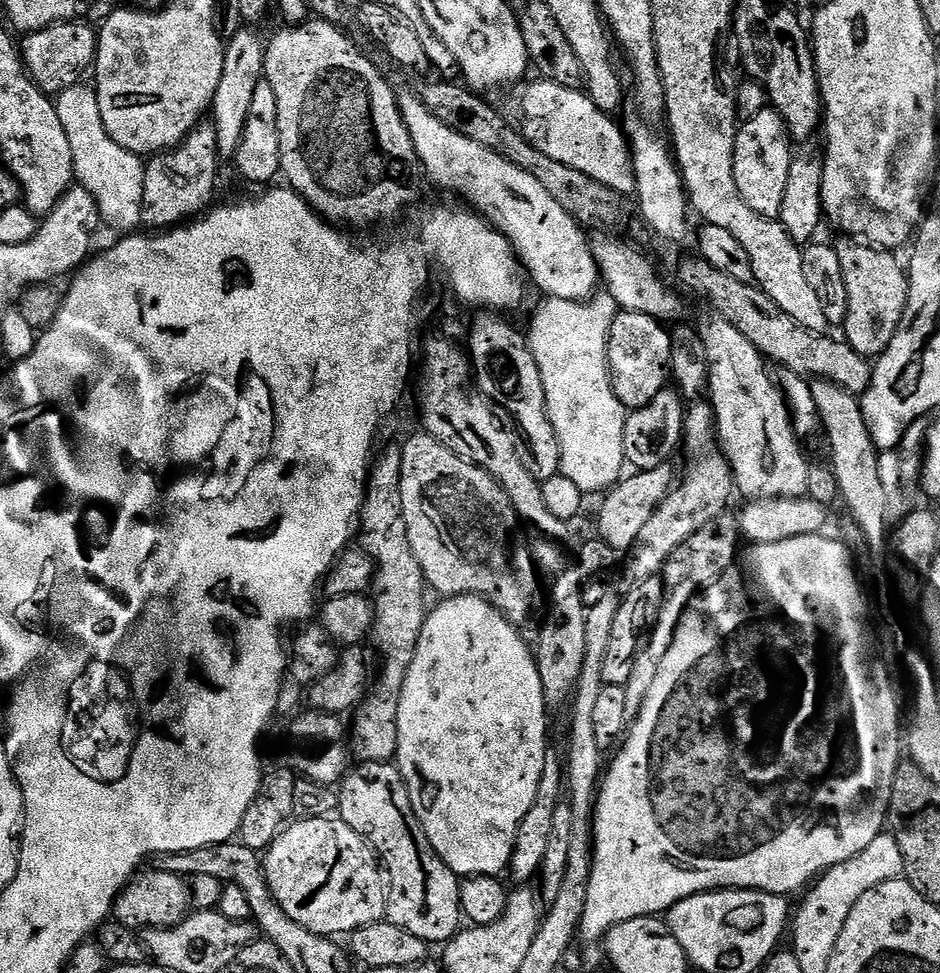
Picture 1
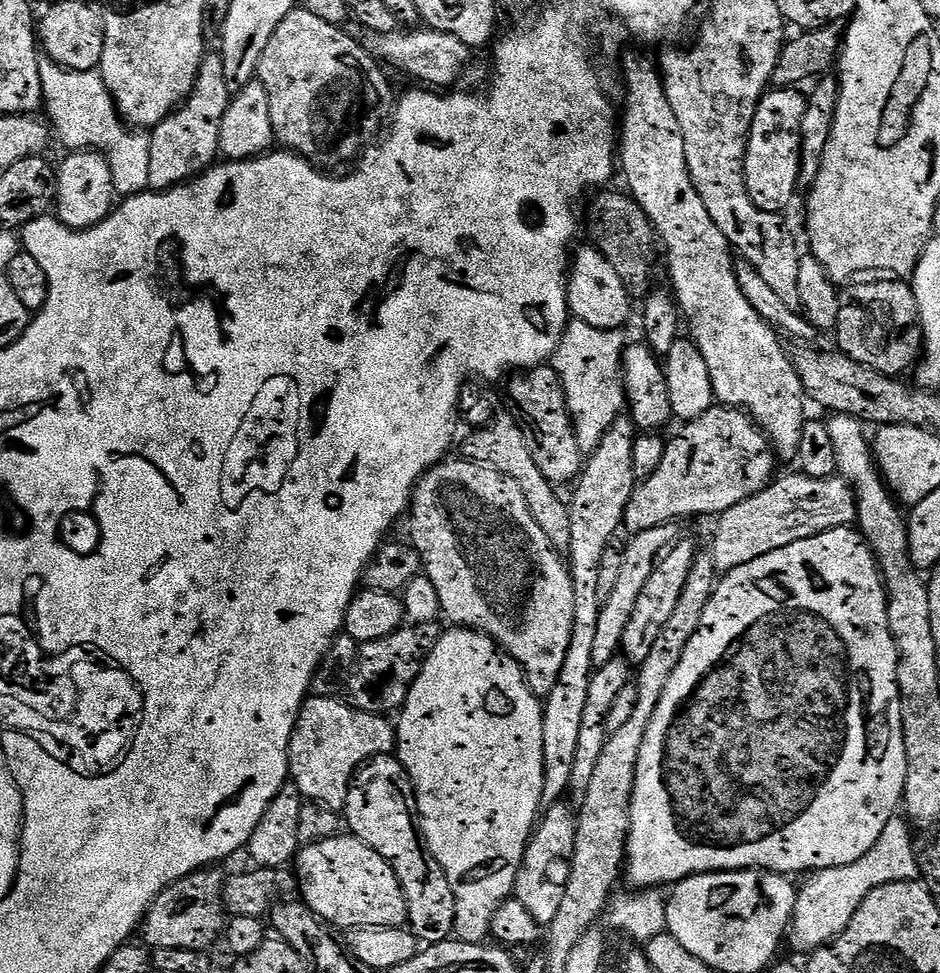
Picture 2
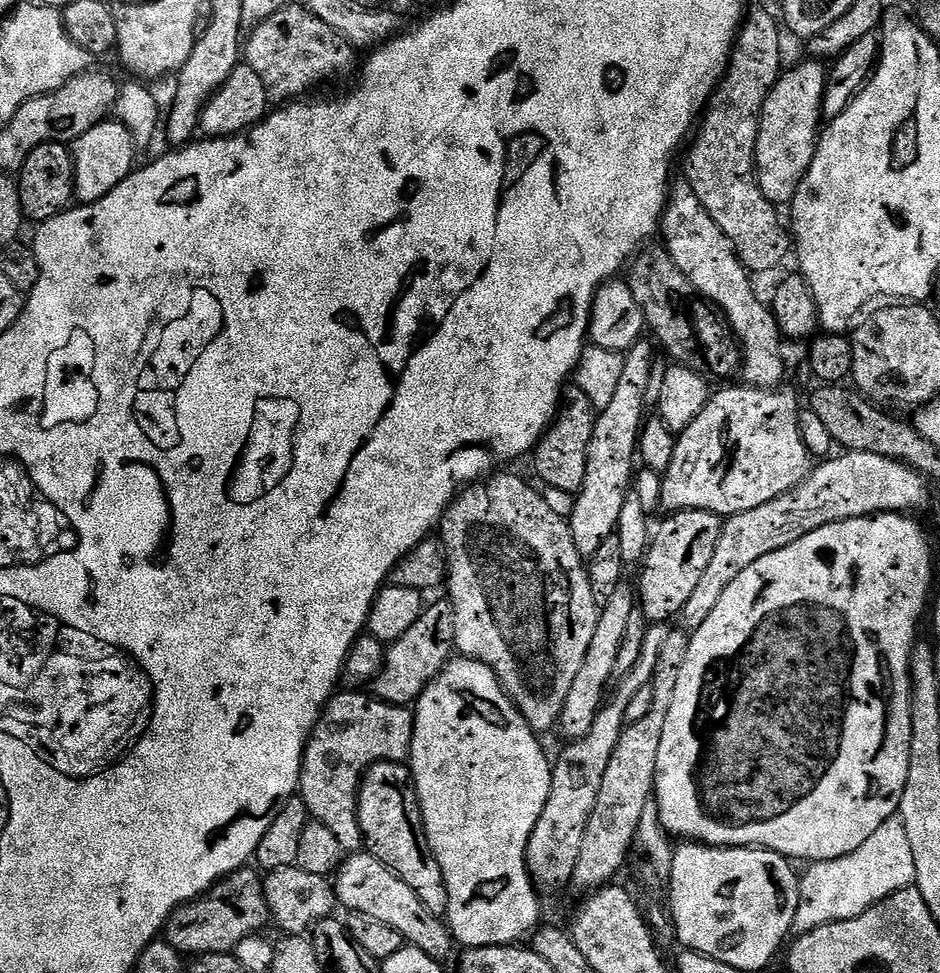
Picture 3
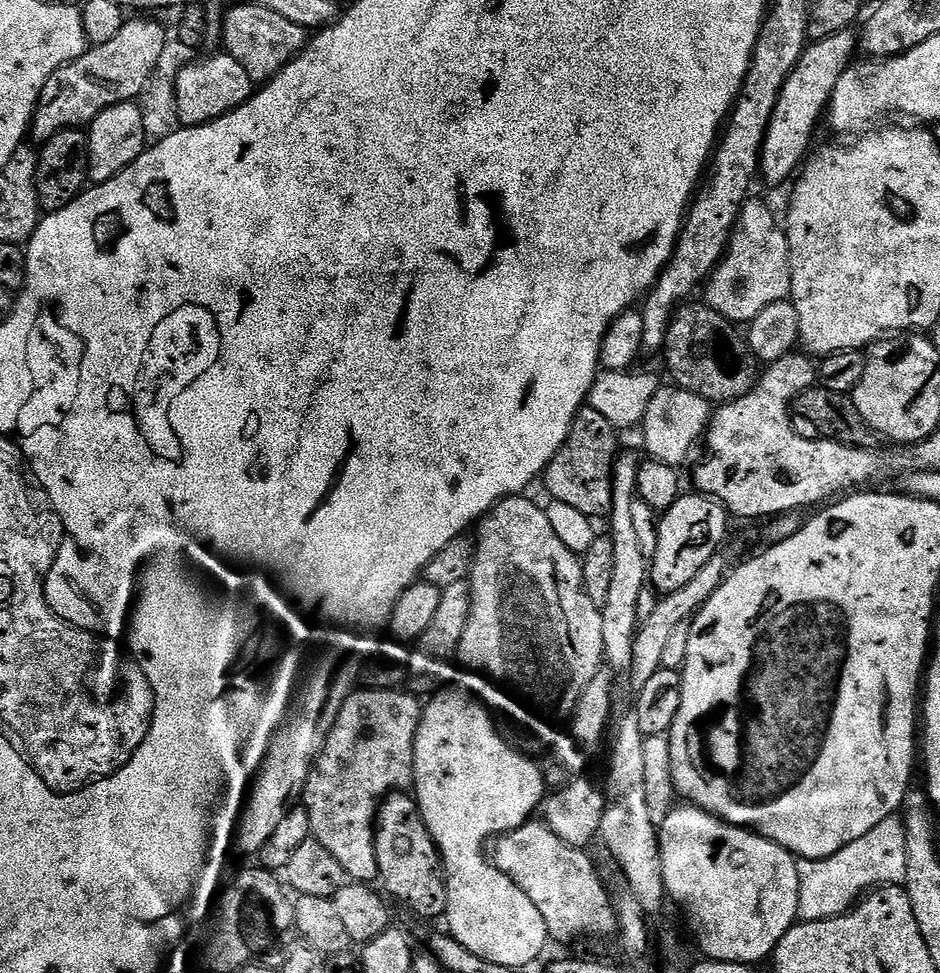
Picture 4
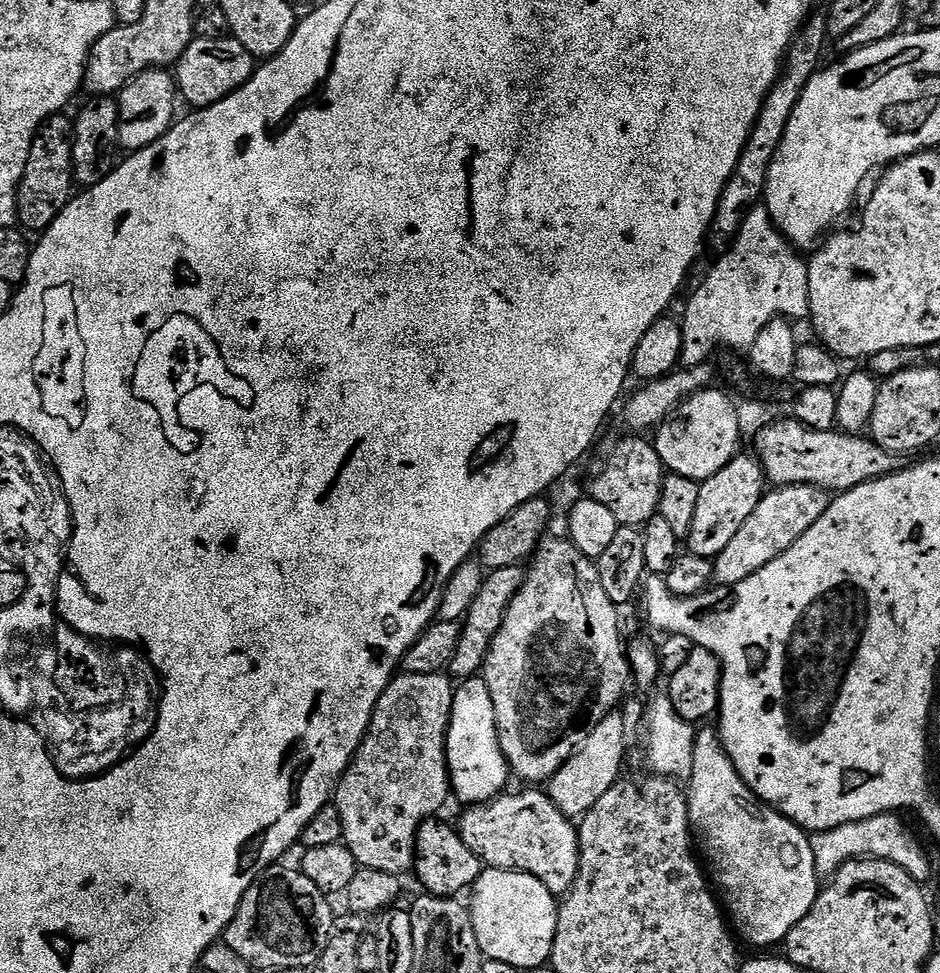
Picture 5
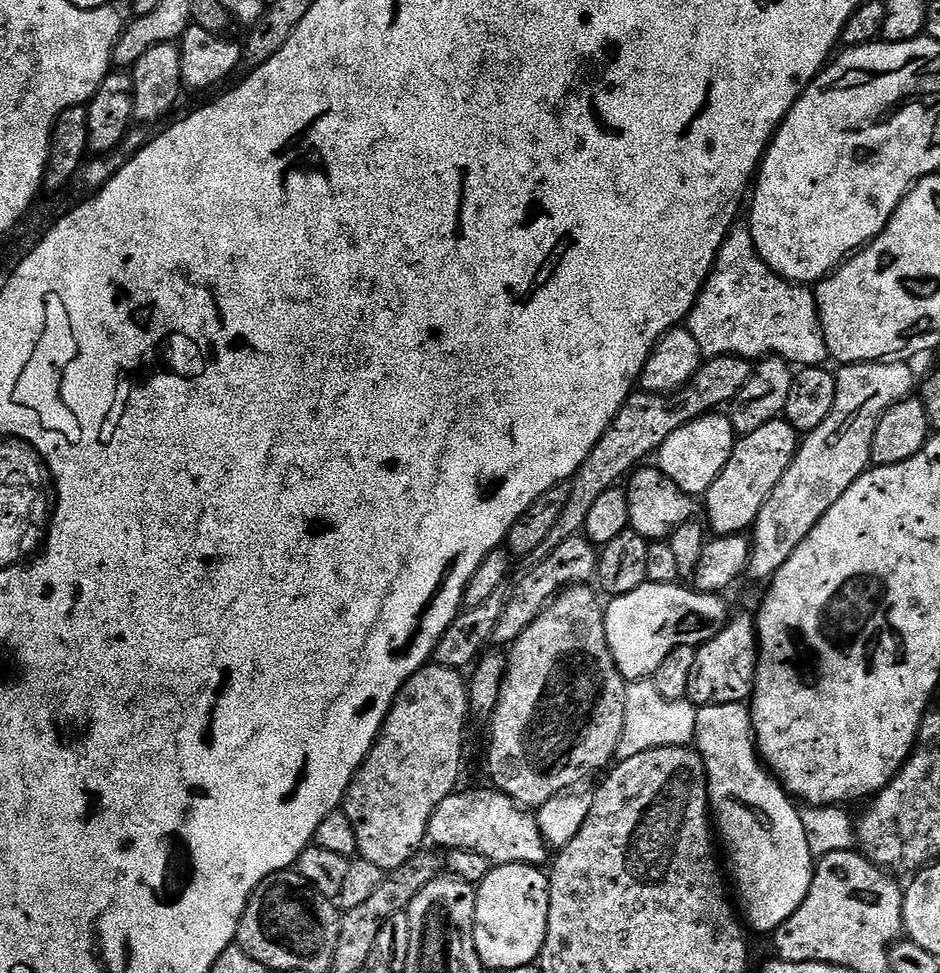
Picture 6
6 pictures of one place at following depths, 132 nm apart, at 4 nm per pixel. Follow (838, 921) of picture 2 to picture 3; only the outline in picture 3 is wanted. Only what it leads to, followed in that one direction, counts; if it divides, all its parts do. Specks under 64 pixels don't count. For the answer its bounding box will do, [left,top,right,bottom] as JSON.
[792,816,916,934]

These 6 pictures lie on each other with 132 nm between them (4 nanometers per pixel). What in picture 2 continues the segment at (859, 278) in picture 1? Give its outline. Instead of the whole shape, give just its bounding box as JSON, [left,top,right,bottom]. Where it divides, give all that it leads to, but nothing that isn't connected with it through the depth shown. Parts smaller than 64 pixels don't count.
[834,278,922,377]

